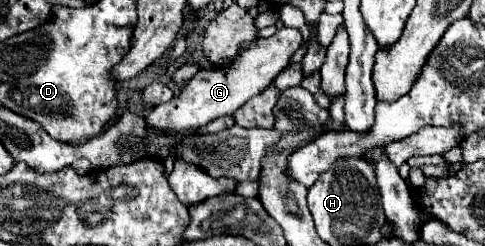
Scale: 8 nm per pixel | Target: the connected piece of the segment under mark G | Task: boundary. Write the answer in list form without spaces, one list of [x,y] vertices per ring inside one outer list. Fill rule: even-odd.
[[[280,28],[270,38],[258,38],[246,46],[242,46],[238,60],[228,66],[228,70],[204,70],[198,72],[186,86],[182,88],[180,96],[172,98],[172,102],[146,110],[146,124],[160,128],[160,130],[198,130],[208,122],[234,114],[242,104],[246,104],[252,96],[260,94],[270,82],[290,64],[292,54],[302,46],[302,32],[296,28]]]

